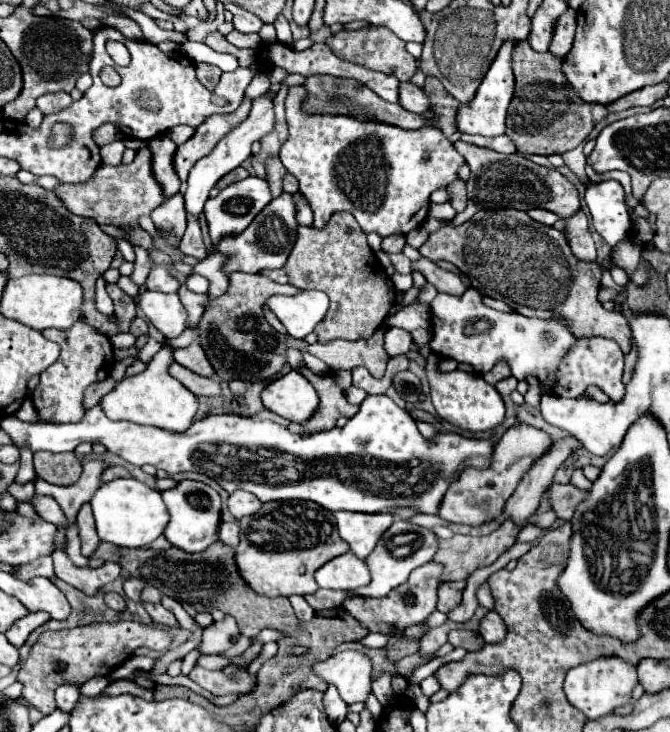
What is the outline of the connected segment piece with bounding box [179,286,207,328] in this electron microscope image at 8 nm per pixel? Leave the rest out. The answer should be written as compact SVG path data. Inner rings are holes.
M185 286L179 288L179 296L181 296L181 302L187 310L187 326L189 328L195 328L201 320L201 314L205 310L205 300L207 300L207 294L195 294L195 292L189 292Z

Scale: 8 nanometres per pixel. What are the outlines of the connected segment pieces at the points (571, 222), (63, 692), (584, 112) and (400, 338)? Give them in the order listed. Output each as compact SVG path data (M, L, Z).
M579 210L575 216L571 216L569 220L565 220L565 224L567 224L567 234L569 234L567 240L569 240L569 246L571 246L573 254L579 260L595 262L597 250L595 250L595 242L591 238L591 232L589 232L587 216Z
M63 684L63 686L57 688L57 692L55 692L57 706L59 706L59 708L65 708L65 710L73 710L77 698L79 698L79 688L77 688L77 686L65 686L65 684Z
M519 40L513 50L515 94L507 108L507 136L515 142L521 154L563 154L577 148L599 120L607 116L603 104L583 102L561 76L561 60L549 52L535 52L527 40Z
M387 328L385 330L385 352L389 356L399 356L399 354L407 354L411 348L413 348L413 338L407 330L401 330L401 328Z

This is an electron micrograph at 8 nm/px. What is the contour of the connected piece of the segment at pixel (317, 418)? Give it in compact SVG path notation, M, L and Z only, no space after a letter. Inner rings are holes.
M301 368L299 374L303 374L317 390L319 394L319 408L317 412L303 424L289 424L291 432L321 432L327 428L333 428L337 418L353 418L359 412L359 406L353 406L347 402L345 392L339 388L339 384L333 378L333 372L327 374L313 374L309 368Z

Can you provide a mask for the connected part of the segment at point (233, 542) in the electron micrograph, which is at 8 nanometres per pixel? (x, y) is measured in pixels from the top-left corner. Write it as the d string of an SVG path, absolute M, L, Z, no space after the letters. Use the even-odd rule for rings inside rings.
M221 522L219 526L219 540L231 548L237 546L239 540L239 524L237 522Z

